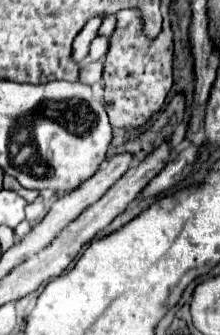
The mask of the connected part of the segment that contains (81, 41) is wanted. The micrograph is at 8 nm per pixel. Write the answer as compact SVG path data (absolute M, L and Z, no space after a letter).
M90 20L86 24L86 28L82 28L82 32L74 38L74 44L72 44L72 60L76 64L80 64L88 56L88 46L96 38L96 32L98 32L100 24L102 24L102 20Z

